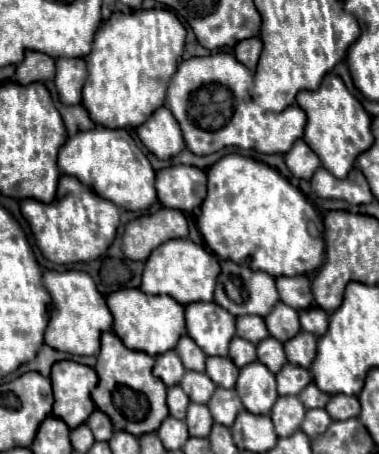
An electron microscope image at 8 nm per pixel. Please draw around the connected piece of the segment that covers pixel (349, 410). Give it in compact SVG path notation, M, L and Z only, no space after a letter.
M333 395L331 401L327 403L325 411L331 415L333 421L345 421L345 419L357 417L361 409L359 409L357 397L351 397L351 395Z

